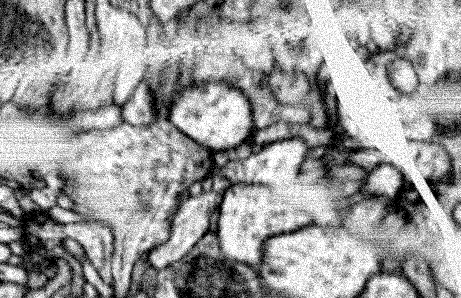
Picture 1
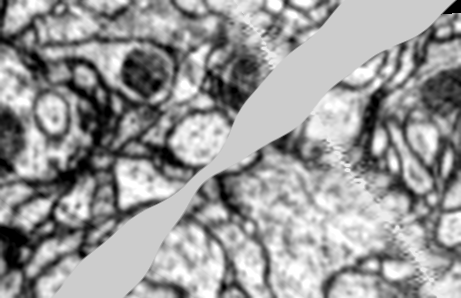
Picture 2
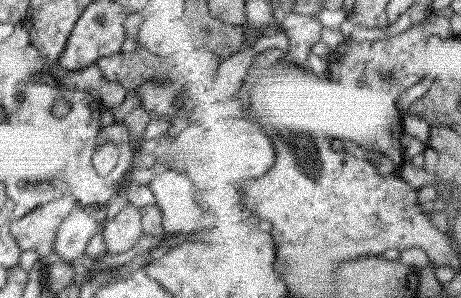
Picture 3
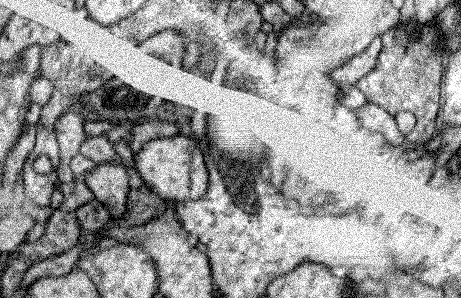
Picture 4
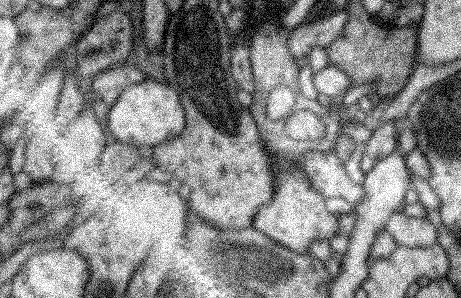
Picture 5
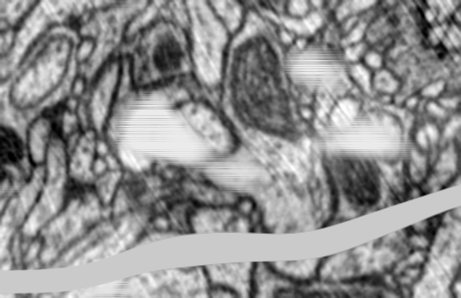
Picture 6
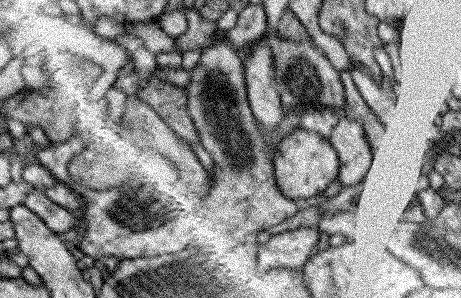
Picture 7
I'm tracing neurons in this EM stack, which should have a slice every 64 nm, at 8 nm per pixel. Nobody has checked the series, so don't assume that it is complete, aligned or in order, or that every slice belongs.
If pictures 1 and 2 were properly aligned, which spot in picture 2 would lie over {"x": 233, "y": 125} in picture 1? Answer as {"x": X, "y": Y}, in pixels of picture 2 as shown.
{"x": 190, "y": 146}

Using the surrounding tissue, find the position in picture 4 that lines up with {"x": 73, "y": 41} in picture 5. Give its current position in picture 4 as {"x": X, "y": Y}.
{"x": 101, "y": 79}

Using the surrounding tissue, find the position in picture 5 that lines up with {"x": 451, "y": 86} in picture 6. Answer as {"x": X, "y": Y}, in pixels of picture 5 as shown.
{"x": 389, "y": 82}

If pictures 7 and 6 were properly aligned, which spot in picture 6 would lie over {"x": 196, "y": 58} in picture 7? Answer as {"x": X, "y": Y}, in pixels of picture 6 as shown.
{"x": 280, "y": 37}

